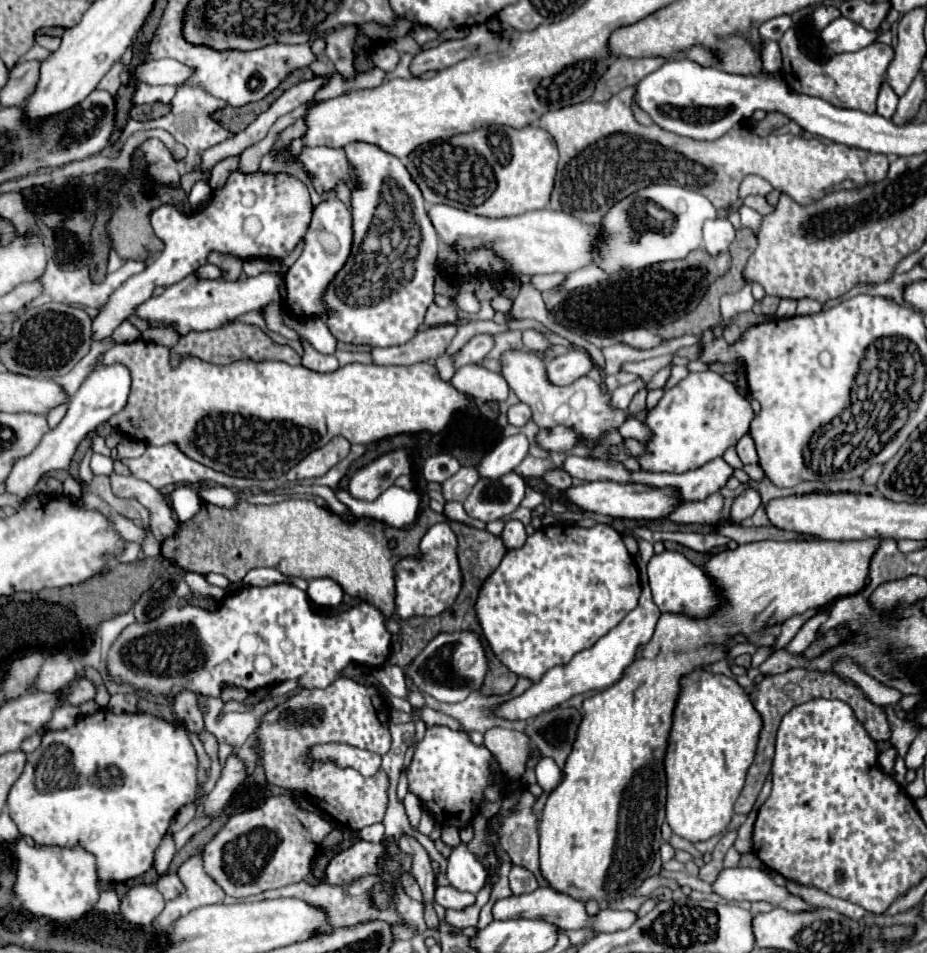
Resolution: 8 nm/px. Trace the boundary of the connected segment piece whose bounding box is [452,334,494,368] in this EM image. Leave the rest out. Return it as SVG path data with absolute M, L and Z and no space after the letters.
M480 334L480 336L474 336L464 348L460 348L452 360L454 360L454 368L460 368L460 366L466 366L466 364L476 364L480 362L494 346L494 338L490 334Z

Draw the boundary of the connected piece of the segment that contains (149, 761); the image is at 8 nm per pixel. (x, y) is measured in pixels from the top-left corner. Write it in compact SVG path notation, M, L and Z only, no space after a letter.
M100 708L94 714L80 718L74 726L70 726L66 730L56 730L56 732L46 730L44 732L42 744L32 754L28 754L24 772L10 790L8 812L10 812L12 820L16 822L22 836L30 836L40 846L62 846L62 848L82 846L86 852L90 852L96 858L96 874L102 882L124 882L124 880L142 876L152 866L154 852L156 852L158 844L162 842L172 818L178 814L178 810L182 806L196 800L196 792L198 792L198 756L190 742L190 732L182 724L170 724L168 720L164 720L160 716L144 714L144 712L114 714L108 708Z

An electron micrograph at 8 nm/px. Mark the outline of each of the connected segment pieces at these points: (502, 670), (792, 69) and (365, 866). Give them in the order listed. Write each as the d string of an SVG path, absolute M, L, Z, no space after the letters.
M492 654L492 656L488 656L488 672L486 672L480 692L484 696L508 694L514 688L516 680L518 680L518 676L514 676L504 664L498 664L498 658Z
M793 28L787 30L780 40L782 55L782 78L792 90L822 98L838 108L850 108L850 110L862 110L866 114L876 112L876 98L882 88L882 80L886 76L886 68L894 58L894 50L888 44L874 42L862 50L848 52L848 54L836 54L826 64L818 64L810 60L800 50L796 32Z
M358 840L354 846L332 858L326 876L330 884L346 884L346 880L352 880L354 876L378 874L380 856L382 856L382 844Z

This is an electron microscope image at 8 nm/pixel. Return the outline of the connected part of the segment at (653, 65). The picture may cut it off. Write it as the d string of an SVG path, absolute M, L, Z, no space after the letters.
M628 56L616 58L610 64L610 68L606 70L606 76L602 76L602 80L598 80L598 88L592 96L592 100L596 100L596 102L610 100L622 88L638 84L644 76L658 70L668 60L670 58L662 58L662 56L658 56L658 58L628 58Z

